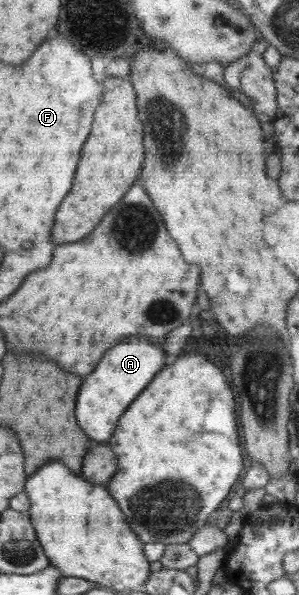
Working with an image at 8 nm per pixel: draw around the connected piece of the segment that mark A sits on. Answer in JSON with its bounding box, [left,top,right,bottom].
[75,341,166,443]

